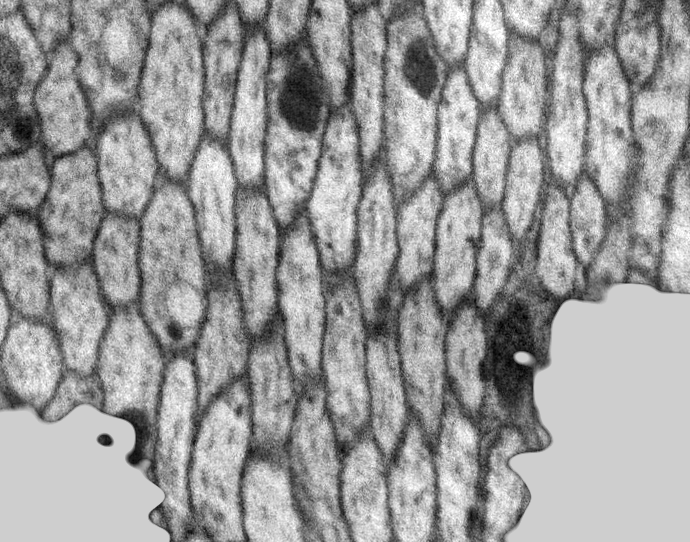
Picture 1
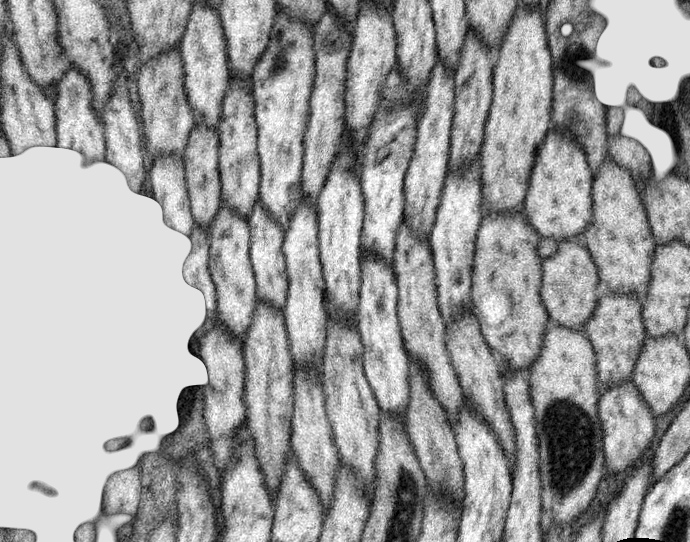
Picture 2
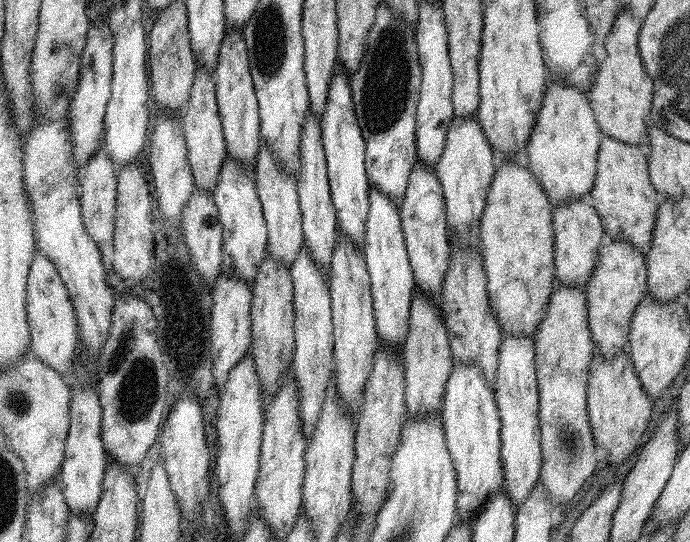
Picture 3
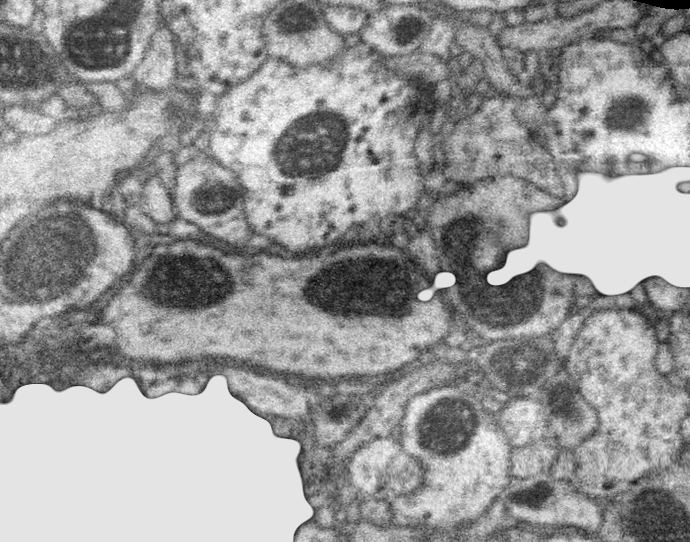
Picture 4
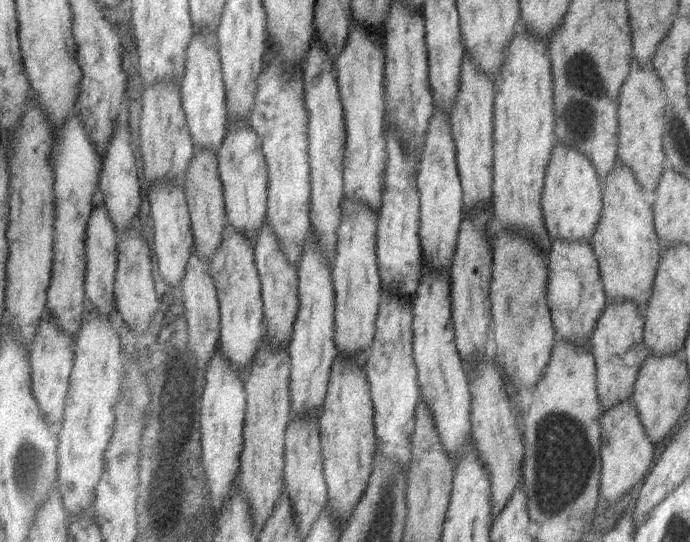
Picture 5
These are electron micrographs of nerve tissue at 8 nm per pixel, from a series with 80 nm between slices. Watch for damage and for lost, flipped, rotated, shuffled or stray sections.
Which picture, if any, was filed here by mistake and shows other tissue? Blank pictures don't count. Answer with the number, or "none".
4

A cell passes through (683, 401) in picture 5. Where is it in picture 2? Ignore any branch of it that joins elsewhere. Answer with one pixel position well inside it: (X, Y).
(664, 371)

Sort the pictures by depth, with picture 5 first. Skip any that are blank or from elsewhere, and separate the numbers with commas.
5, 2, 1, 3

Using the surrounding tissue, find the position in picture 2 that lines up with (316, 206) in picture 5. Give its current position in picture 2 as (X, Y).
(305, 205)

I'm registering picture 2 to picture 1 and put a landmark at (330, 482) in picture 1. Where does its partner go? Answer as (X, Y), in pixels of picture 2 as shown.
(380, 485)

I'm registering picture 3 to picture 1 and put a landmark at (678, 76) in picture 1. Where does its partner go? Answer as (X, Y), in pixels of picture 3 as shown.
(18, 82)

